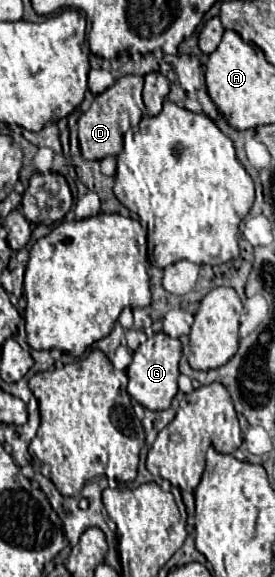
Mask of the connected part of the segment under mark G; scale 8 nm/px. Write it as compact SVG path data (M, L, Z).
M154 333L148 337L132 355L132 363L126 369L128 375L128 395L136 399L142 407L150 411L168 409L176 391L178 391L178 361L182 355L182 347L178 339L168 337L166 333Z

